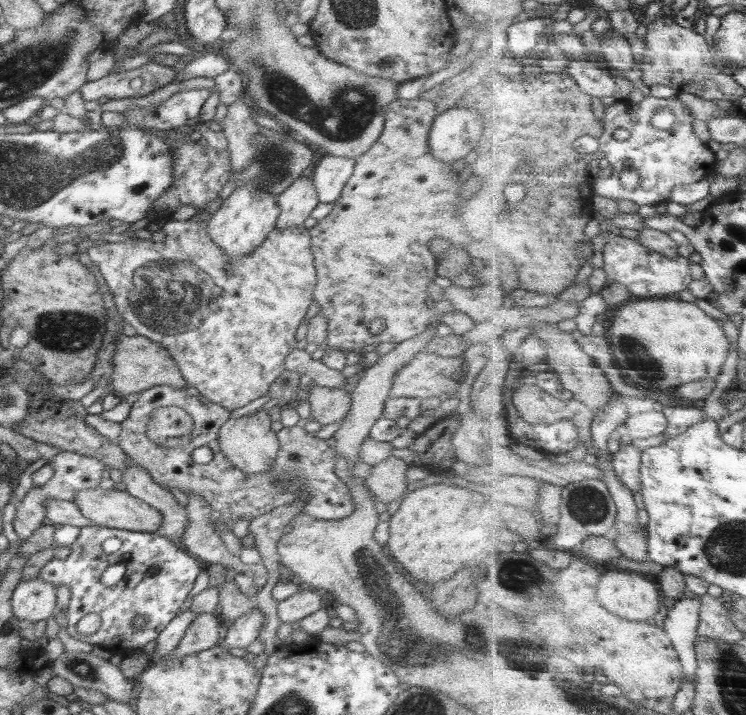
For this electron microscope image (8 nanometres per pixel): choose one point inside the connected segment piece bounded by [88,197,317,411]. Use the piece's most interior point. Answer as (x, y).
(245, 335)

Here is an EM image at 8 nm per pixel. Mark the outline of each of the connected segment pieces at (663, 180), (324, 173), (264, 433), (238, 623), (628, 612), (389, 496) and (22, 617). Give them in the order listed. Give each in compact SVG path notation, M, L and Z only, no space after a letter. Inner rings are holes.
M650 95L639 103L621 100L607 106L605 112L605 132L600 139L600 154L611 162L613 173L607 179L597 180L594 187L598 195L614 201L624 198L641 205L656 205L669 202L674 188L703 181L712 172L716 172L722 155L712 150L710 142L704 142L696 136L692 126L696 117L679 98L658 98ZM662 110L672 110L677 117L671 129L660 130L658 126L654 126L654 118ZM620 129L627 129L631 137L624 141L614 138L616 130ZM628 160L632 162L632 169L642 175L642 186L634 192L626 190L622 184L622 173Z
M320 153L316 168L313 171L313 182L318 198L326 204L333 204L354 170L355 159L330 156Z
M266 410L228 419L220 427L217 435L220 452L226 456L234 469L243 472L244 475L262 475L275 470L273 467L280 445L276 433L271 429L270 413Z
M253 608L250 613L238 618L234 623L228 624L229 628L224 637L224 647L228 648L246 648L252 644L260 634L264 615L257 608Z
M607 568L598 594L605 608L630 621L649 621L662 610L656 579L642 573Z
M392 454L372 466L370 476L364 481L368 490L374 494L374 499L380 508L405 497L409 482L406 477L408 467L406 461Z
M40 578L21 580L13 590L11 606L17 622L47 621L58 612L56 588Z

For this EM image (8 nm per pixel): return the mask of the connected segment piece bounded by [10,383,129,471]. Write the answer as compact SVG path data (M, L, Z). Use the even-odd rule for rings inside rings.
M30 383L24 387L26 391L30 391L30 412L26 414L26 418L20 424L10 426L12 430L20 433L28 438L43 442L60 448L60 450L69 450L97 458L102 461L106 467L118 469L119 471L127 470L126 460L129 456L116 444L116 441L111 441L108 437L102 436L96 429L88 426L84 422L86 417L86 408L78 400L68 398L60 398L54 396L48 388L48 384Z

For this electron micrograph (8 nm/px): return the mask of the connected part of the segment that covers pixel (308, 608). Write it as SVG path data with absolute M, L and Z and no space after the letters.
M304 587L296 594L278 602L278 618L282 623L296 625L298 621L324 607L323 594L309 587Z

